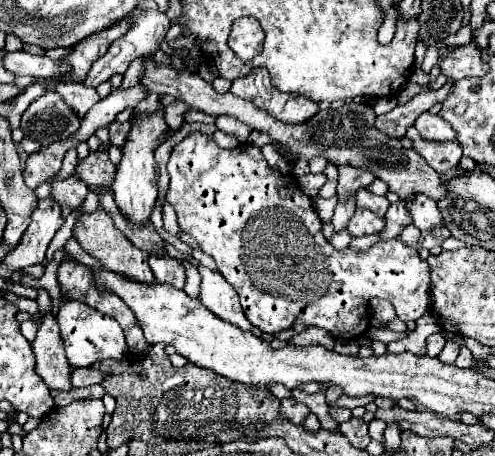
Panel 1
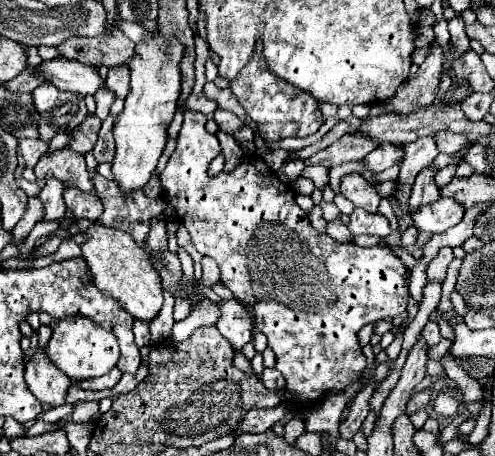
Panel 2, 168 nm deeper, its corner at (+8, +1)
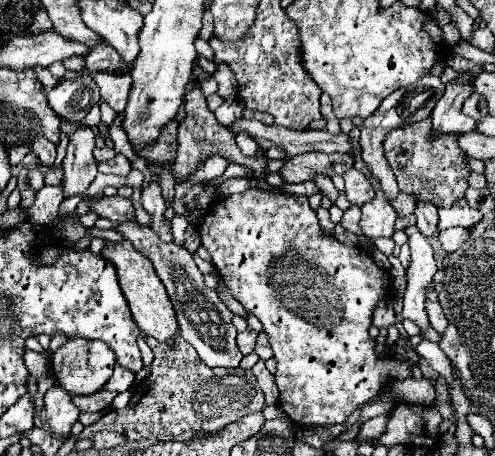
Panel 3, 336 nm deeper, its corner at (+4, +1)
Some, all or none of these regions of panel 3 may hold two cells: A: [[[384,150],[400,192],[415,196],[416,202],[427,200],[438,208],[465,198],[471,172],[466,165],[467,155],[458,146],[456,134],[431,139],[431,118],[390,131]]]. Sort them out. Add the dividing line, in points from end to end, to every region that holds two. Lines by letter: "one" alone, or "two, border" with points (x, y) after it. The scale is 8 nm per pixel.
A: one

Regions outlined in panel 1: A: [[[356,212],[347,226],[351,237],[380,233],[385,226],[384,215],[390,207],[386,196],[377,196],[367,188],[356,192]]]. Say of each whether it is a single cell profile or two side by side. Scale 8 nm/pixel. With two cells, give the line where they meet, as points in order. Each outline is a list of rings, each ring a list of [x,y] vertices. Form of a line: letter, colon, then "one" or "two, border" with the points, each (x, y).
A: two, border (357, 207), (361, 206), (369, 209), (383, 219)

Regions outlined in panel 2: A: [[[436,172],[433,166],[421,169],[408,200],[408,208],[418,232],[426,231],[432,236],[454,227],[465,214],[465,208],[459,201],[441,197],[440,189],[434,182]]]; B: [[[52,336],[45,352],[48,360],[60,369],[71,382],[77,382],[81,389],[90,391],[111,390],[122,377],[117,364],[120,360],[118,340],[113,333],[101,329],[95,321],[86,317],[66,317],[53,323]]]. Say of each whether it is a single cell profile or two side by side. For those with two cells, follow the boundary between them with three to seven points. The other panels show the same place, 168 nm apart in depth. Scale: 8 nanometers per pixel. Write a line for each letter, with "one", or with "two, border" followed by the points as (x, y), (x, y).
A: two, border (440, 195), (437, 199), (411, 212)
B: two, border (116, 366), (104, 374), (77, 382)

